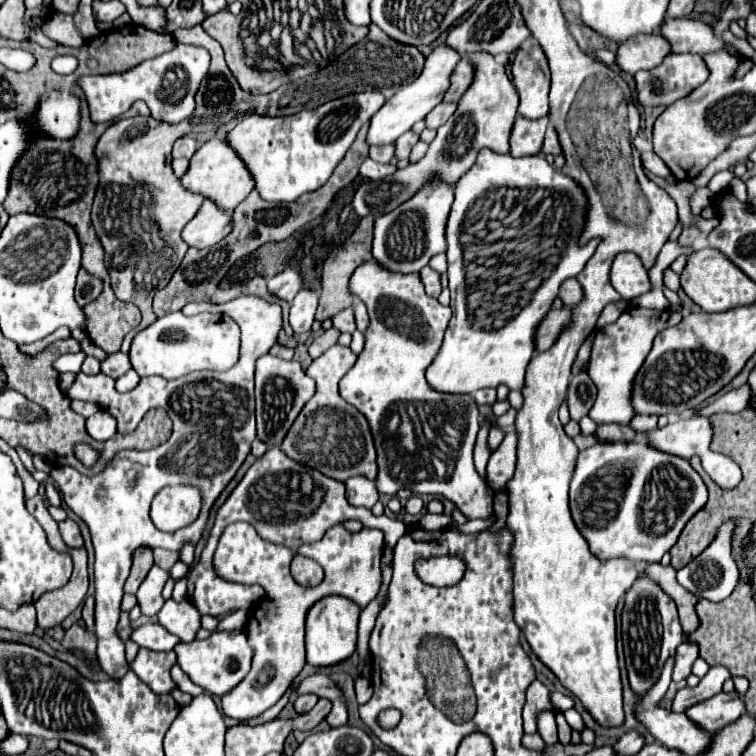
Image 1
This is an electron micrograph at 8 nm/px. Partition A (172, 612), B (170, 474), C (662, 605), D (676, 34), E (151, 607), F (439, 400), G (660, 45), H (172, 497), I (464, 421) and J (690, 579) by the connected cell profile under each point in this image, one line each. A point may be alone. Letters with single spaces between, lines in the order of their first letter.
A
B
C
D
E
F I
G
H
J

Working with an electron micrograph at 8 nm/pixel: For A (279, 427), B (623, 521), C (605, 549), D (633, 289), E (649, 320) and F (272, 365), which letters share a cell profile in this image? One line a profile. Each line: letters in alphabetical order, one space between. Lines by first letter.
A F
B C
D
E

